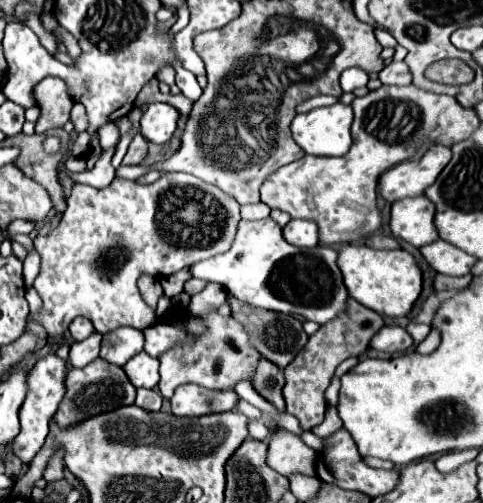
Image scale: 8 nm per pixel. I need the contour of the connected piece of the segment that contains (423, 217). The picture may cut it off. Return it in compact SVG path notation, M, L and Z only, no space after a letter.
M426 195L400 199L392 203L390 229L396 239L404 239L414 247L424 247L438 239L434 213L436 209Z

